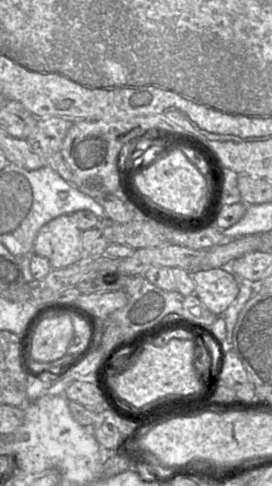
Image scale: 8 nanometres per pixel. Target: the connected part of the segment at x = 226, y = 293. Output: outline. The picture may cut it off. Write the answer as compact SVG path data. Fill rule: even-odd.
M219 267L190 273L195 294L216 316L222 316L239 293L239 278L229 267Z

